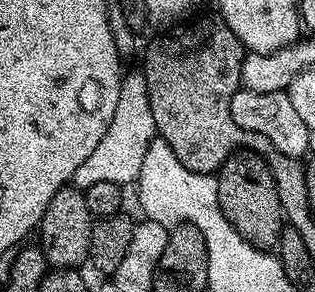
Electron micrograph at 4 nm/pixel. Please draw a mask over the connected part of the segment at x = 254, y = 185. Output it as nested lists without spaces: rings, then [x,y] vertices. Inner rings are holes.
[[[236,152],[227,158],[216,174],[218,184],[218,204],[220,210],[230,220],[230,224],[250,243],[260,250],[275,247],[280,234],[286,229],[286,219],[282,200],[278,200],[278,188],[274,184],[274,176],[270,168],[258,154]]]

